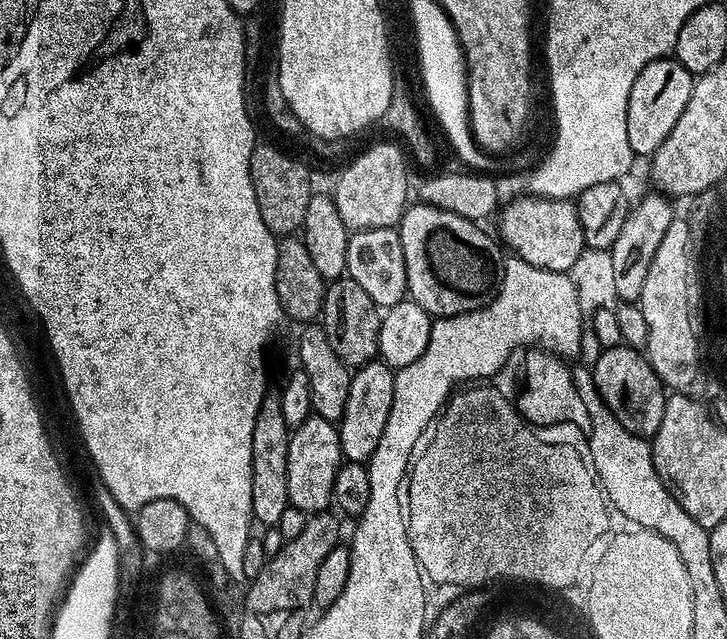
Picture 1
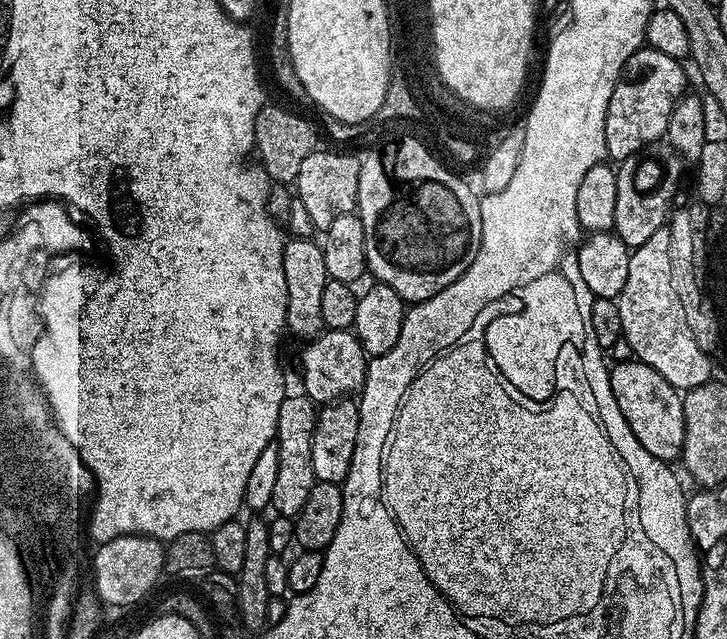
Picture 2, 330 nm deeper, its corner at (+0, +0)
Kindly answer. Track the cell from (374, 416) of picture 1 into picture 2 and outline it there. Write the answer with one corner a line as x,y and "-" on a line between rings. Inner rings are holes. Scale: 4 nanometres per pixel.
342,328
325,330
303,347
304,353
300,356
300,364
304,367
302,392
317,406
351,397
364,387
369,357
360,345
360,339
357,338
355,331

